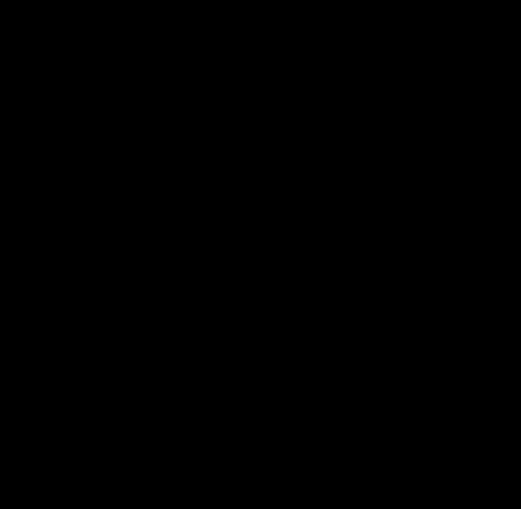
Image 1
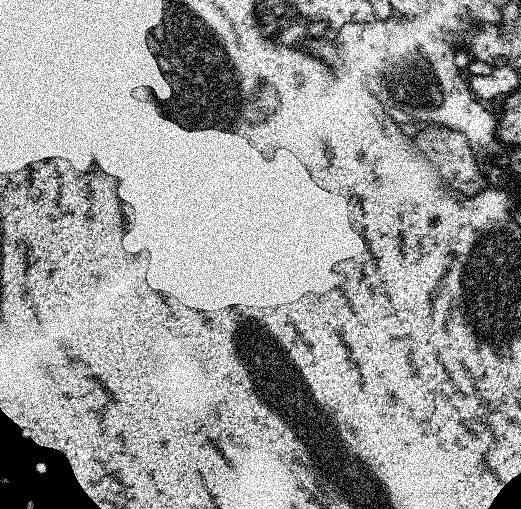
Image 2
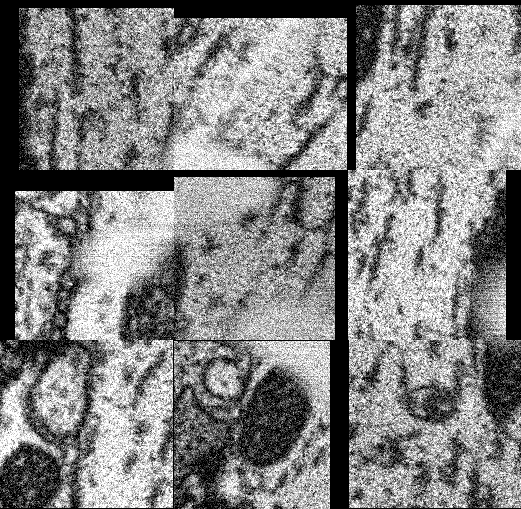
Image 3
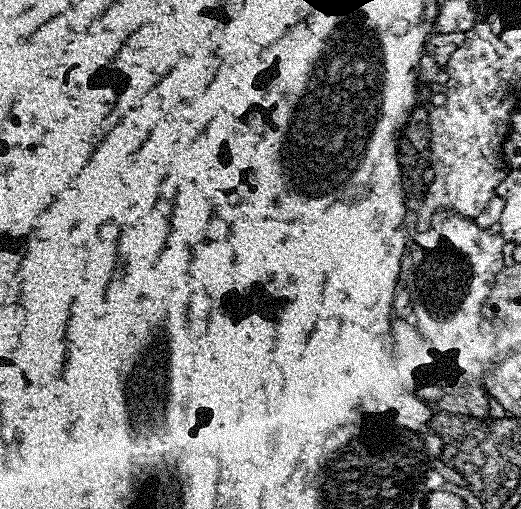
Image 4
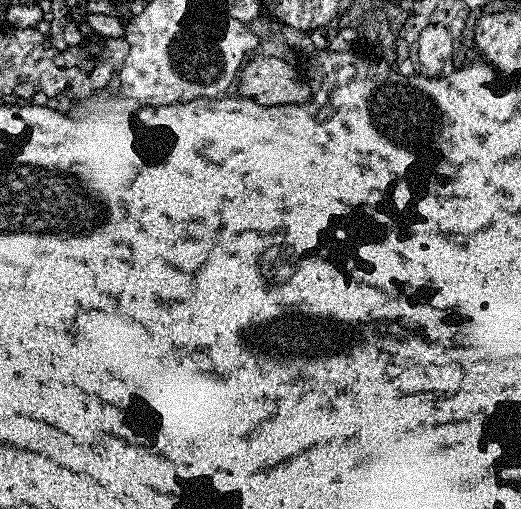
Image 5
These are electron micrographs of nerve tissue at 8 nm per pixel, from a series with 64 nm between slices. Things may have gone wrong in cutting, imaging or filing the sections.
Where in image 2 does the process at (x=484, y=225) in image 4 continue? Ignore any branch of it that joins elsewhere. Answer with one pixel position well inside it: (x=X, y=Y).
(x=381, y=5)

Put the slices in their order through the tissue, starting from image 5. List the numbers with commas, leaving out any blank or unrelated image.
5, 3, 2, 4

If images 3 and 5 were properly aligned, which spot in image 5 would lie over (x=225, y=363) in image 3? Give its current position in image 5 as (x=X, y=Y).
(x=449, y=46)

